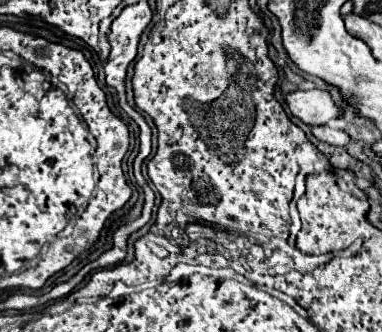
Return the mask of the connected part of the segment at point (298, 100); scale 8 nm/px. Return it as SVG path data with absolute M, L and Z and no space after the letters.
M321 89L291 91L285 95L285 103L289 105L291 113L307 125L325 125L341 113L331 95Z

